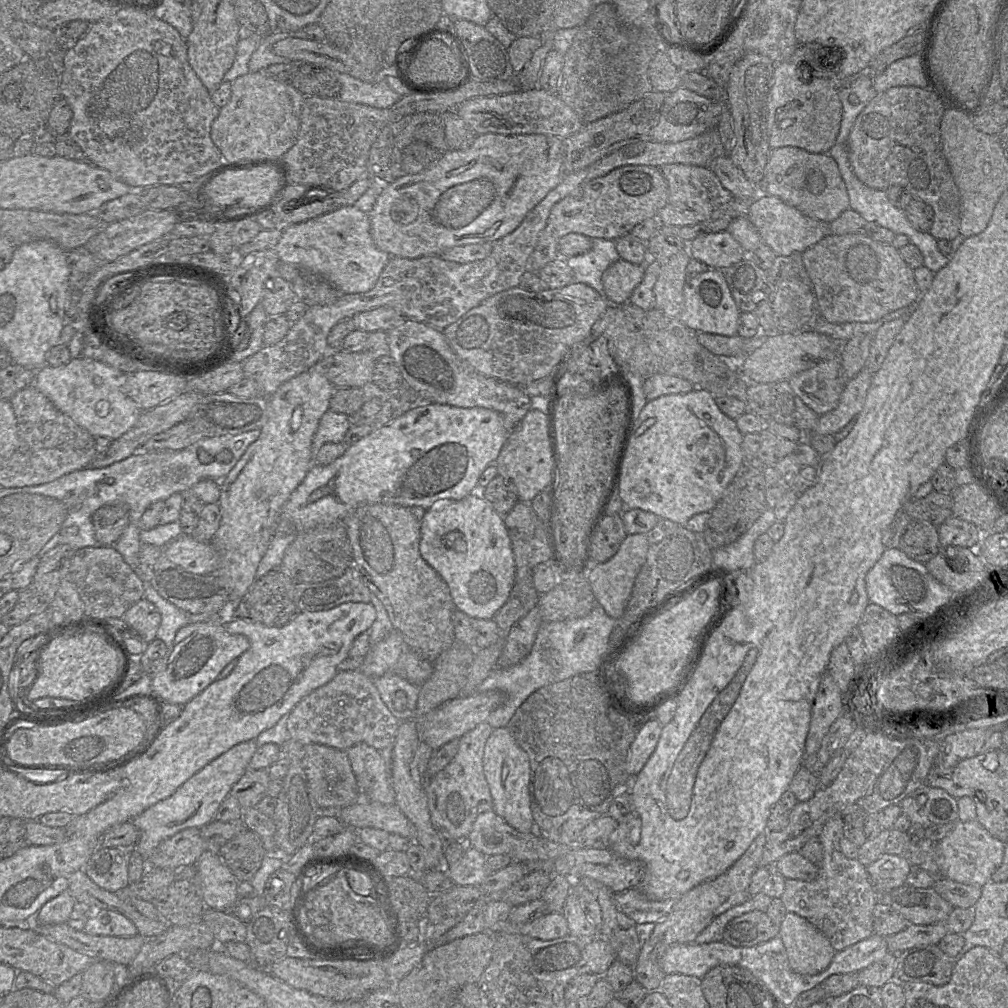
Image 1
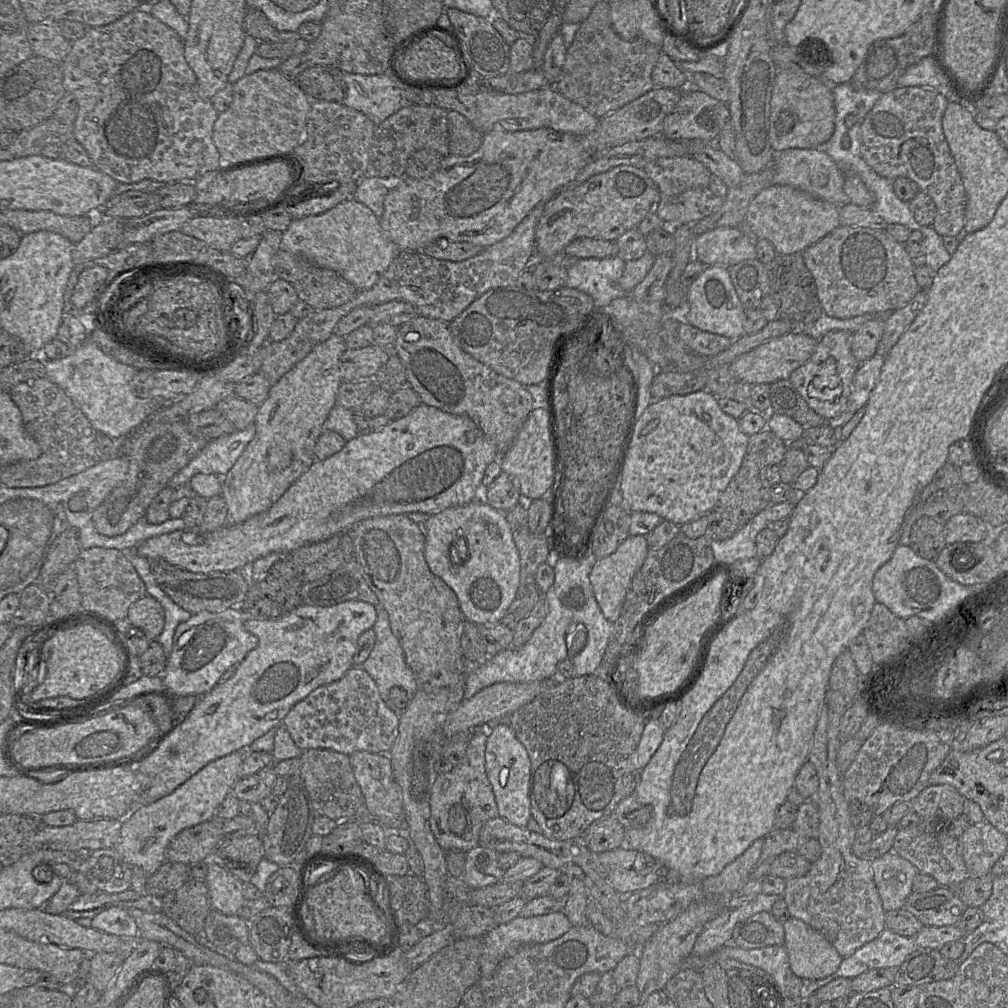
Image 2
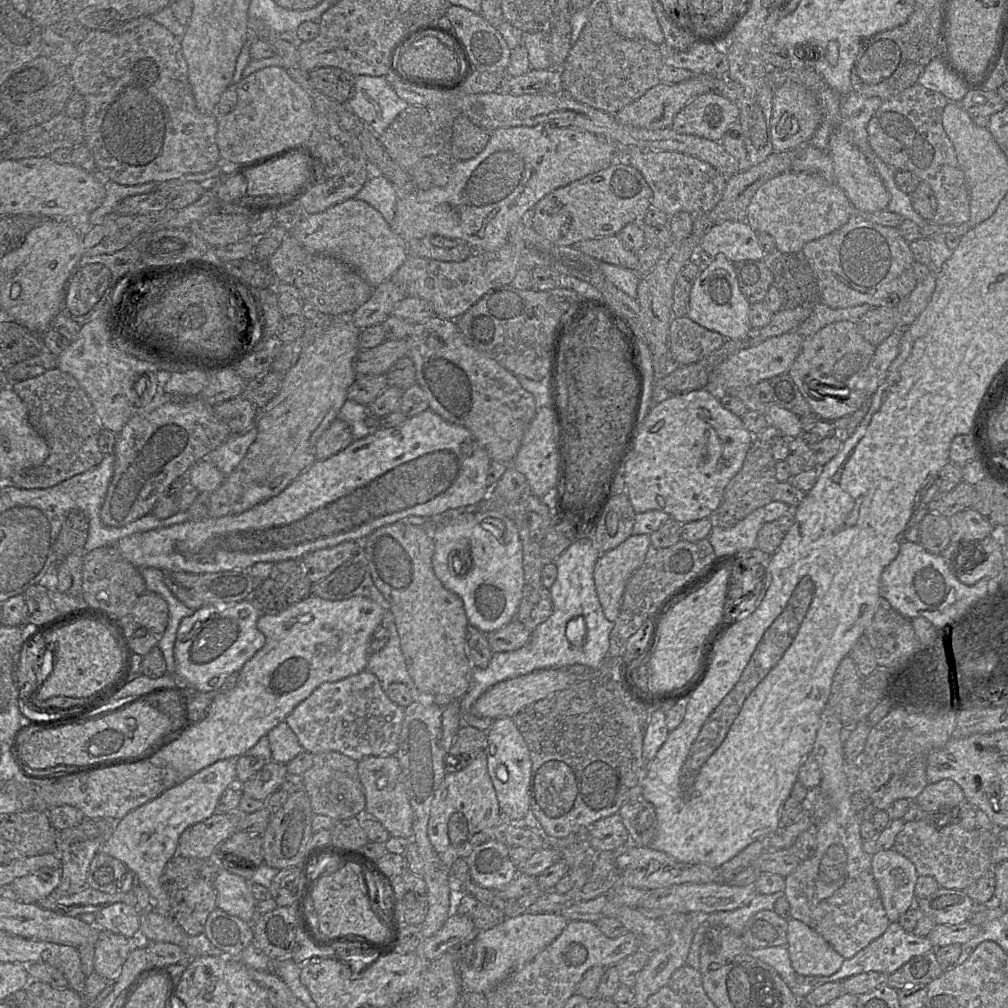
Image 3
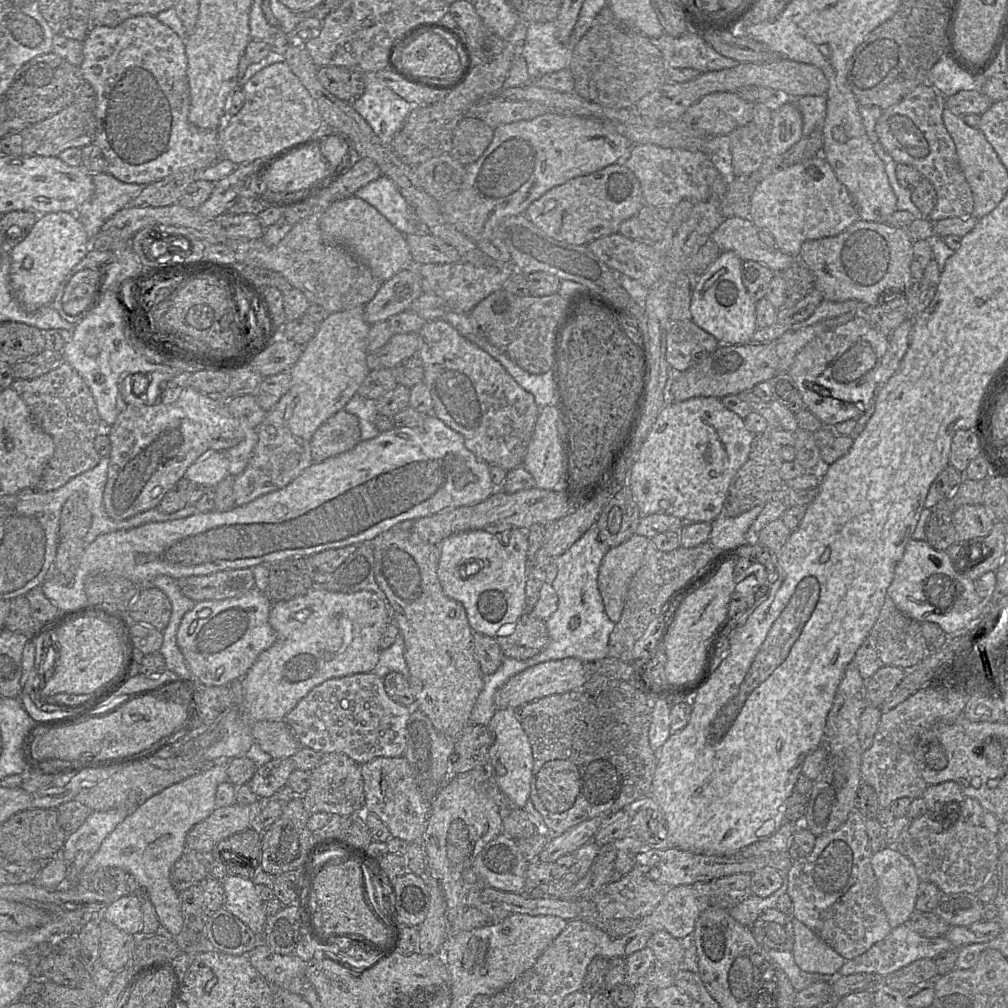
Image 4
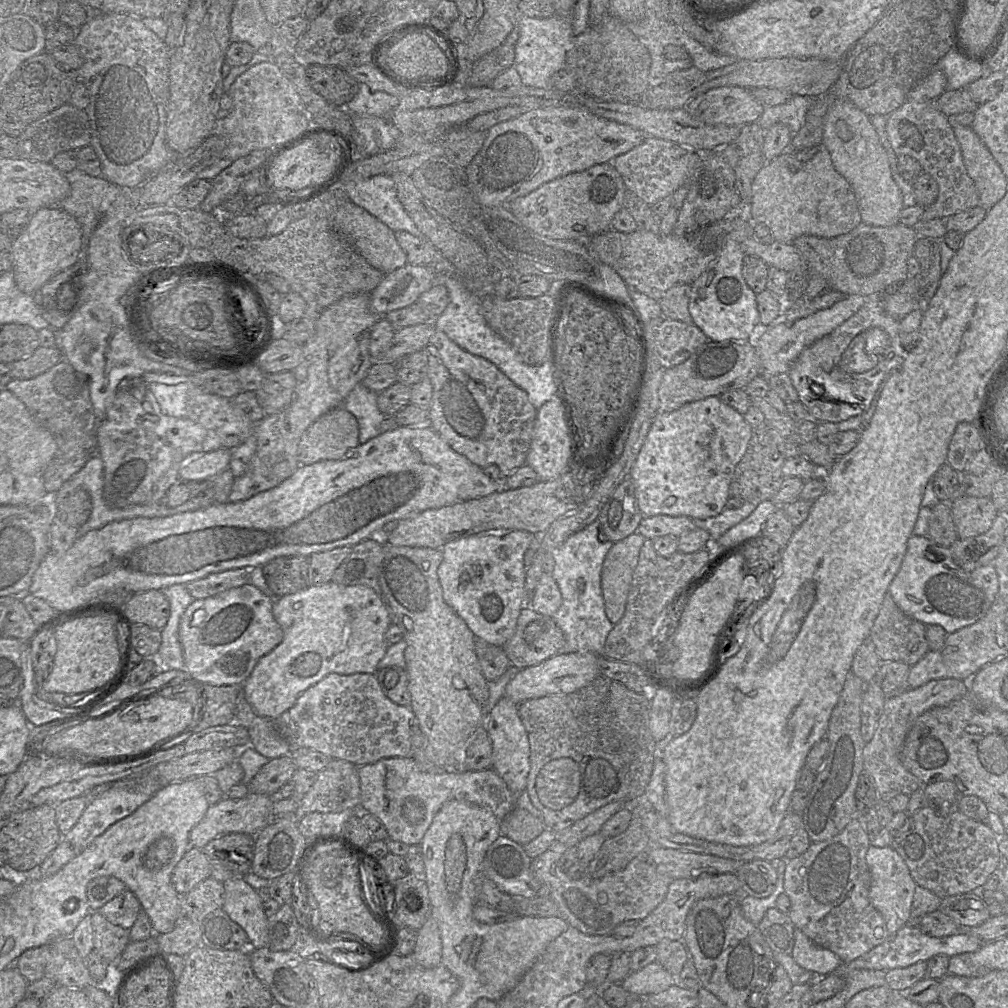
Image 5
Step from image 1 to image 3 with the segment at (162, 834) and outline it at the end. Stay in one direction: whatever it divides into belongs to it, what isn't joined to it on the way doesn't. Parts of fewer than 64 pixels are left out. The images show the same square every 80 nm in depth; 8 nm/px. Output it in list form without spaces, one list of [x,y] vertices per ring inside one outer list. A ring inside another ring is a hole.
[[[238,757],[216,761],[181,784],[163,791],[158,797],[130,811],[117,821],[100,851],[123,862],[147,888],[152,909],[170,916],[170,894],[161,884],[167,862],[177,854],[180,835],[188,827],[211,817],[222,793],[236,784]]]

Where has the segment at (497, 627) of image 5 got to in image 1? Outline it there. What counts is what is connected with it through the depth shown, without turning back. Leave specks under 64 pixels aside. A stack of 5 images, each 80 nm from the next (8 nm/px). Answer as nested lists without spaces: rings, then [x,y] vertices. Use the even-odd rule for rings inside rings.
[[[479,489],[459,501],[440,500],[436,503],[443,506],[435,507],[434,504],[420,521],[421,557],[446,582],[456,609],[470,618],[490,620],[507,601],[515,578],[514,554],[503,516],[491,507]]]

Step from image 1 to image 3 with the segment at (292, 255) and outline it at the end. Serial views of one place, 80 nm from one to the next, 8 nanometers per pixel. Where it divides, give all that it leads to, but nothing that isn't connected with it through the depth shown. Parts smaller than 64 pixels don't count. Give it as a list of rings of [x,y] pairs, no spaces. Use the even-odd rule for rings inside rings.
[[[356,198],[320,213],[305,214],[288,232],[308,249],[334,257],[352,268],[373,289],[389,281],[408,257],[406,241],[391,229],[376,209]]]

